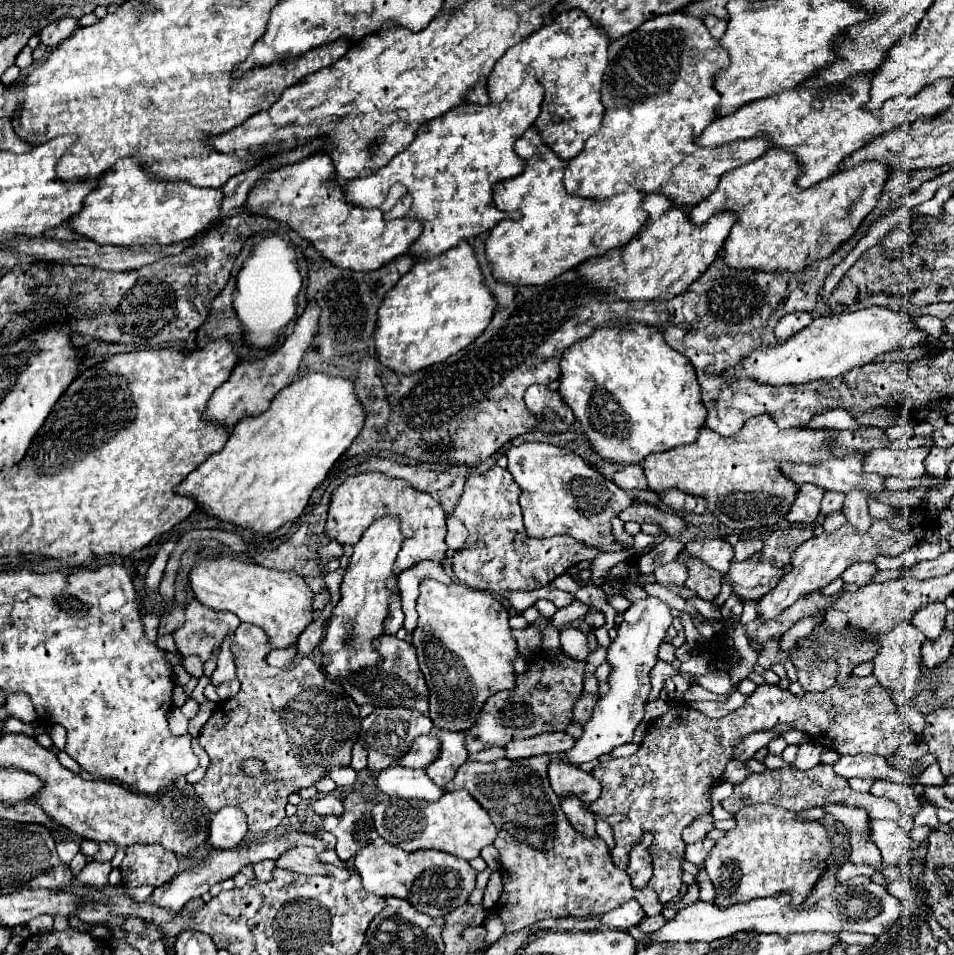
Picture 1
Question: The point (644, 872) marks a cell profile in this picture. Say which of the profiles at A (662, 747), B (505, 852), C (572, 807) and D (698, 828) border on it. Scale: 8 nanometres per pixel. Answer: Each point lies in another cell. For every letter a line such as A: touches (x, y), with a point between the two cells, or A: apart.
A: touches (647, 852)
B: touches (632, 884)
C: apart
D: apart

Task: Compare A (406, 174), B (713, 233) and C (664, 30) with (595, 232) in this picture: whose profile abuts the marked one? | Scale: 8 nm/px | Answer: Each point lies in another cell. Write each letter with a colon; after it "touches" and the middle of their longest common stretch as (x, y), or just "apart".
A: touches (508, 178)
B: touches (629, 241)
C: touches (596, 197)

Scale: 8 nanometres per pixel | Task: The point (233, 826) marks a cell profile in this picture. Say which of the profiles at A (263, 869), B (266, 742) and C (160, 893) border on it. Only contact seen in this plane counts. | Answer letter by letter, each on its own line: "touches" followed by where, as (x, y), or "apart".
A: apart
B: touches (241, 810)
C: touches (225, 850)

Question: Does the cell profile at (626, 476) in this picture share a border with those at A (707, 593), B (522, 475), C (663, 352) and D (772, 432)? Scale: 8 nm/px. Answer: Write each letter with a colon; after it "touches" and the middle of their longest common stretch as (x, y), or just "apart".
A: apart
B: touches (620, 487)
C: touches (629, 464)
D: touches (644, 476)

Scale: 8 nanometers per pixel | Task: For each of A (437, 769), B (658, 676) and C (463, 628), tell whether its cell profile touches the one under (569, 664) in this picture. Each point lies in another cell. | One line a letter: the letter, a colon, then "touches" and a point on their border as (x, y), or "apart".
A: touches (464, 744)
B: apart
C: touches (486, 700)

